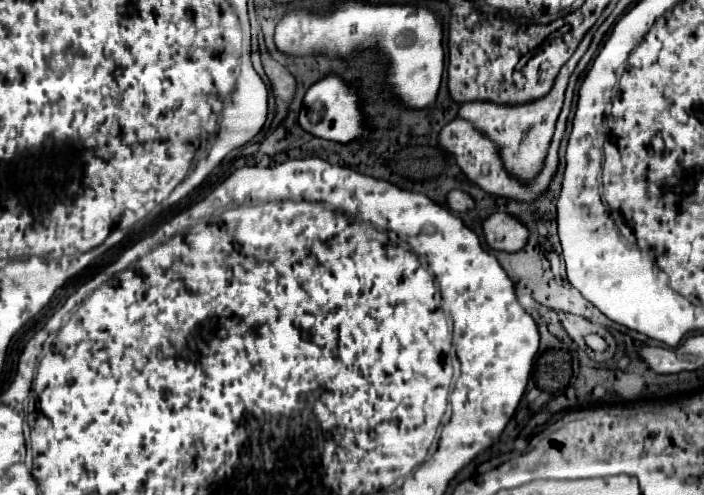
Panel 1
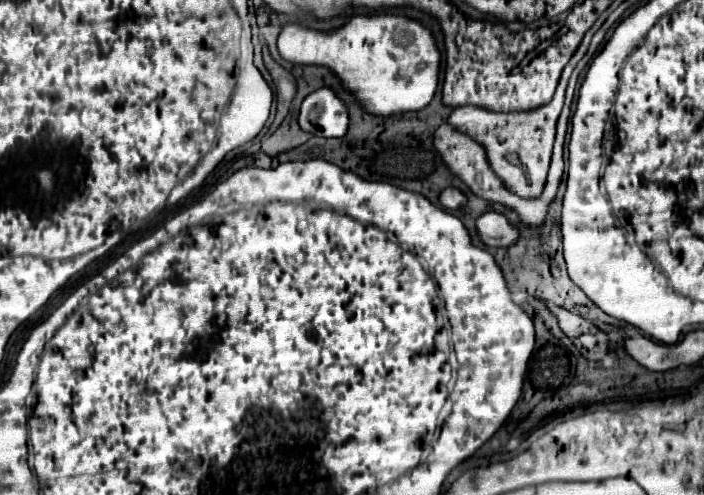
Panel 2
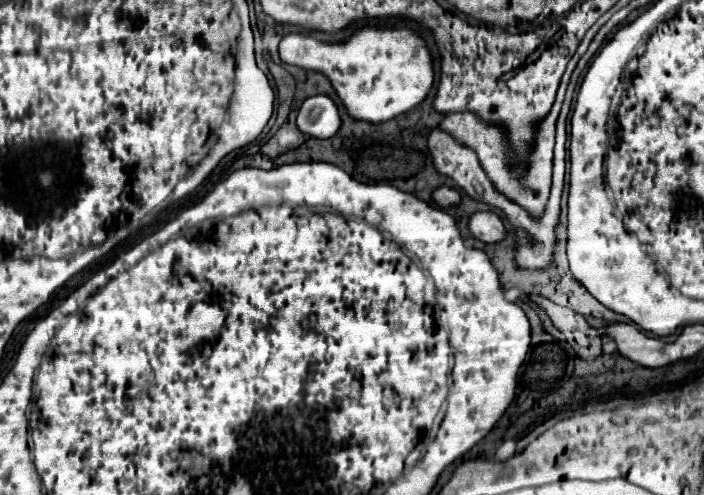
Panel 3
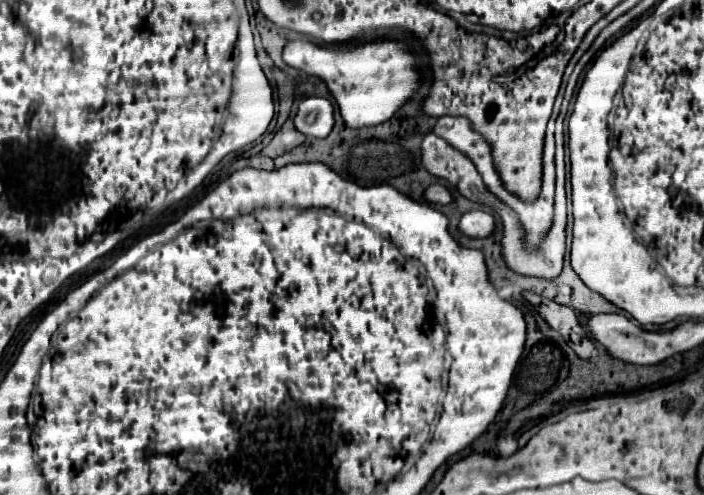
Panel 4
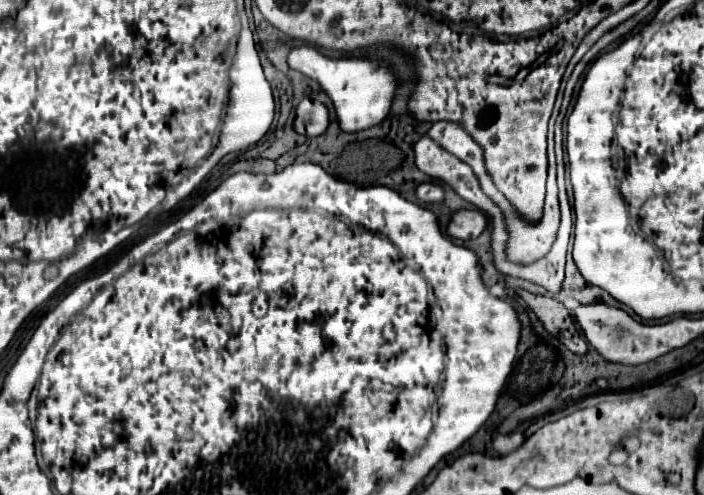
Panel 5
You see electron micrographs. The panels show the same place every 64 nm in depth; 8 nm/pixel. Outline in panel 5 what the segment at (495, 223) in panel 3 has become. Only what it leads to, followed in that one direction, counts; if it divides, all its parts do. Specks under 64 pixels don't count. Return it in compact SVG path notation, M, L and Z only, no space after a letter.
M464 208L464 210L456 210L446 226L446 234L450 238L458 238L458 240L470 240L470 238L478 238L482 234L486 226L486 218L480 210L472 208Z

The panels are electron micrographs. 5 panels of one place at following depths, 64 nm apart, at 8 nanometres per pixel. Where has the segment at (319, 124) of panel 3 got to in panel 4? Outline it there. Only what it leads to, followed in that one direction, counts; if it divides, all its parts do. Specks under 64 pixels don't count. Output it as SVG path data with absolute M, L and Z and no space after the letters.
M304 98L294 118L298 132L314 138L326 138L334 126L334 108L326 98Z

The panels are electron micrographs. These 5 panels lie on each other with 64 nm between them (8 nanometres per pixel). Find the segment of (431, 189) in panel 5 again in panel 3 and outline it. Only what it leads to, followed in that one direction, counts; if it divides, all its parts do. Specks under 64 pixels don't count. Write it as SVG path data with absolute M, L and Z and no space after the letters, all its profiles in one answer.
M440 186L432 192L432 200L442 206L442 208L448 208L448 206L456 206L460 202L460 194L454 190L454 188L448 188L448 186Z

